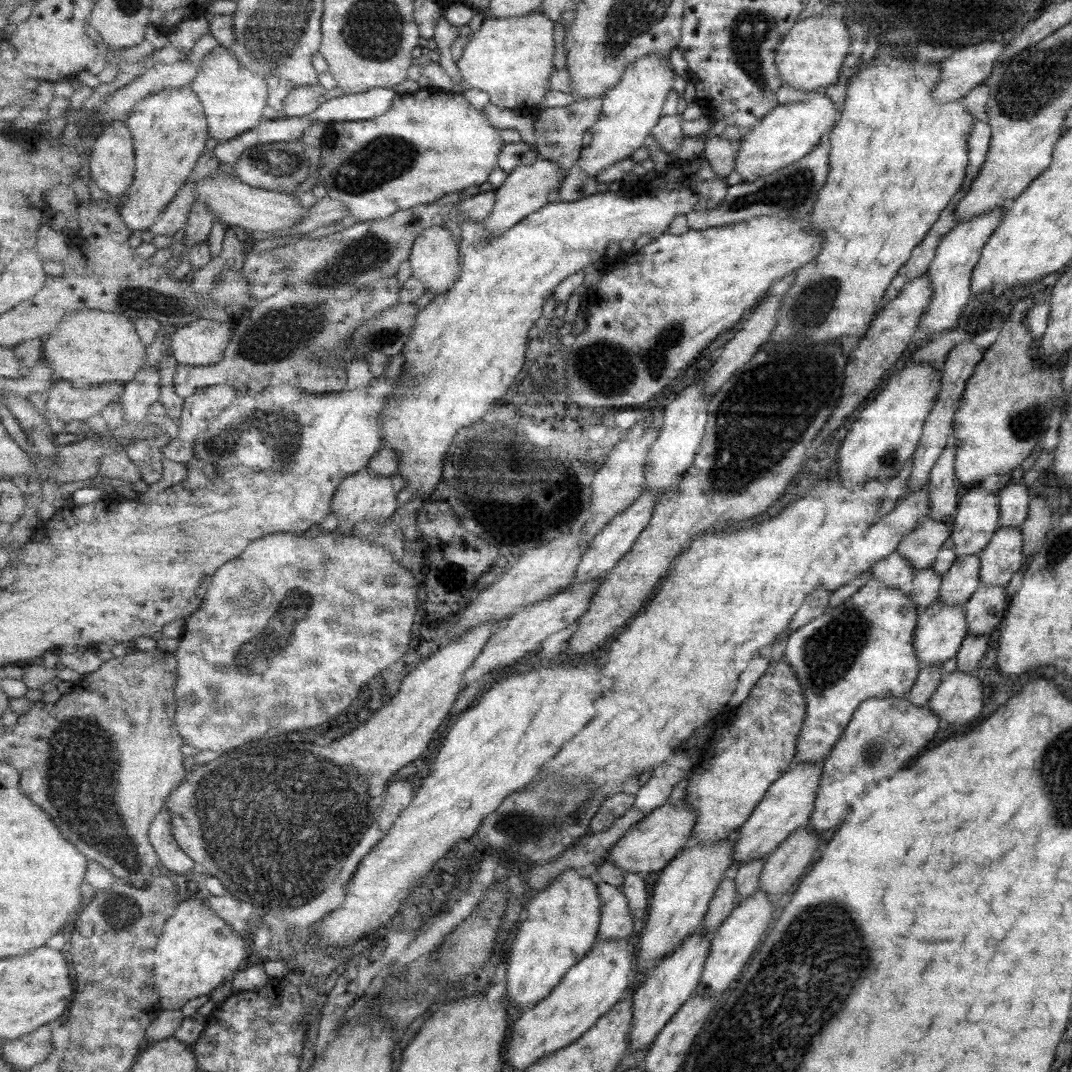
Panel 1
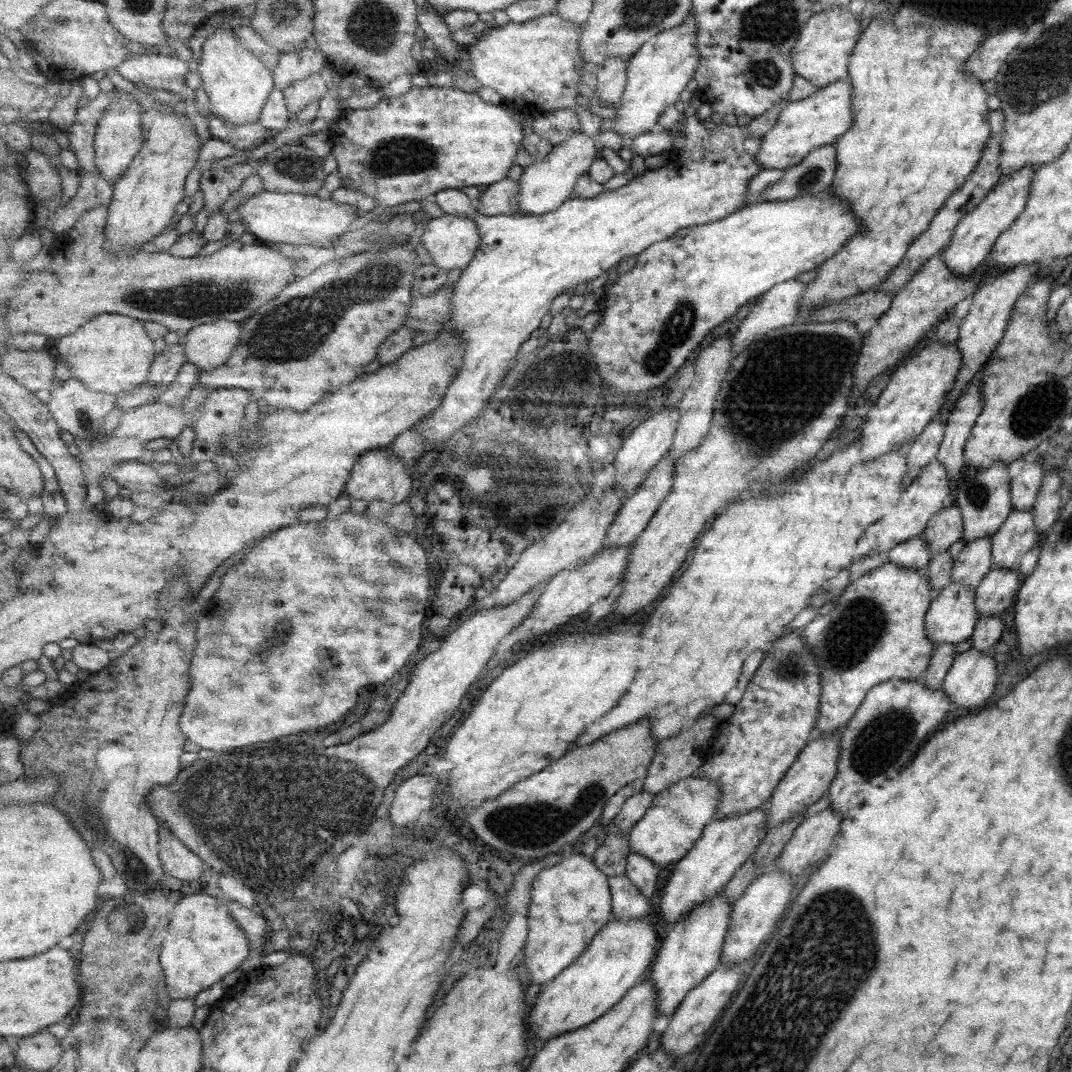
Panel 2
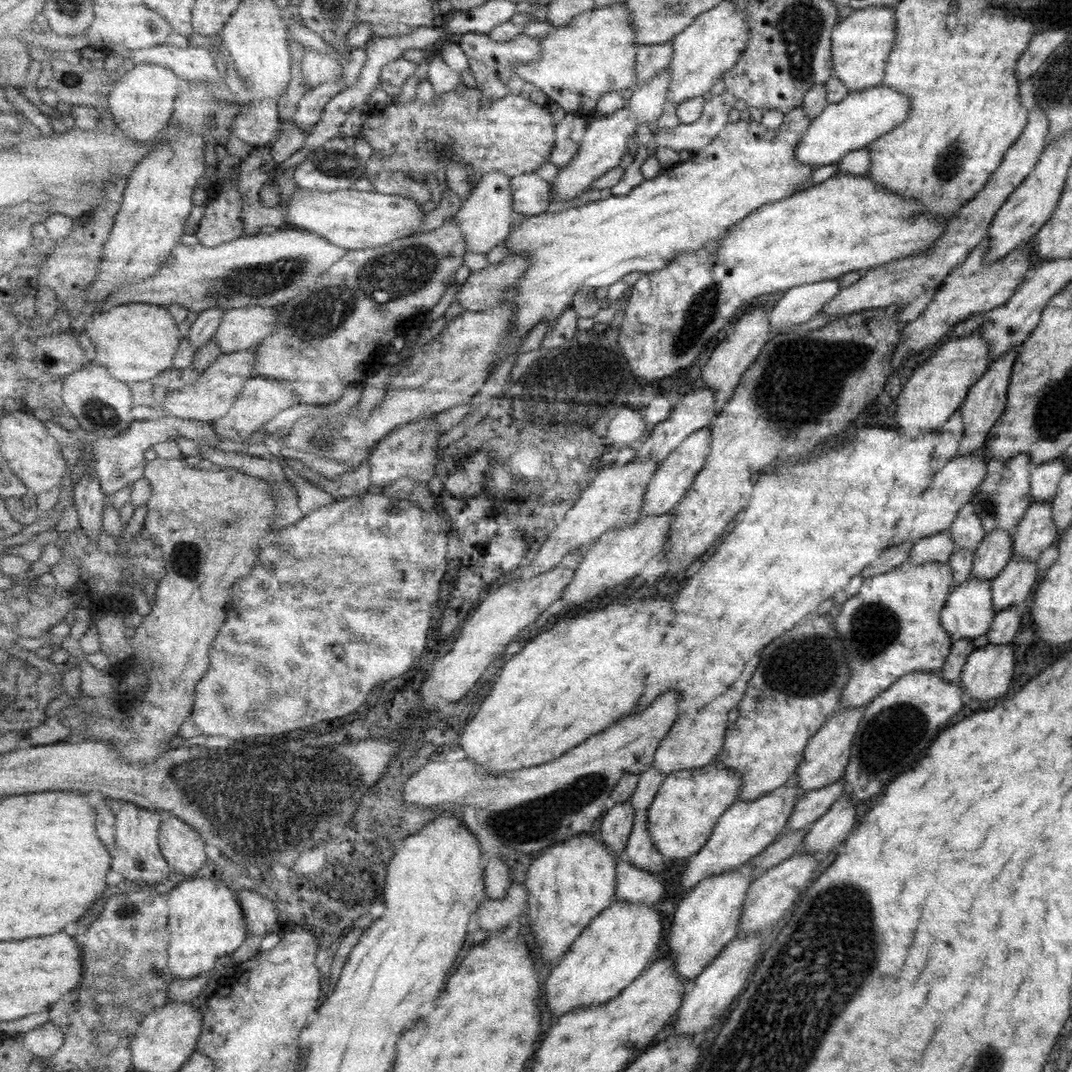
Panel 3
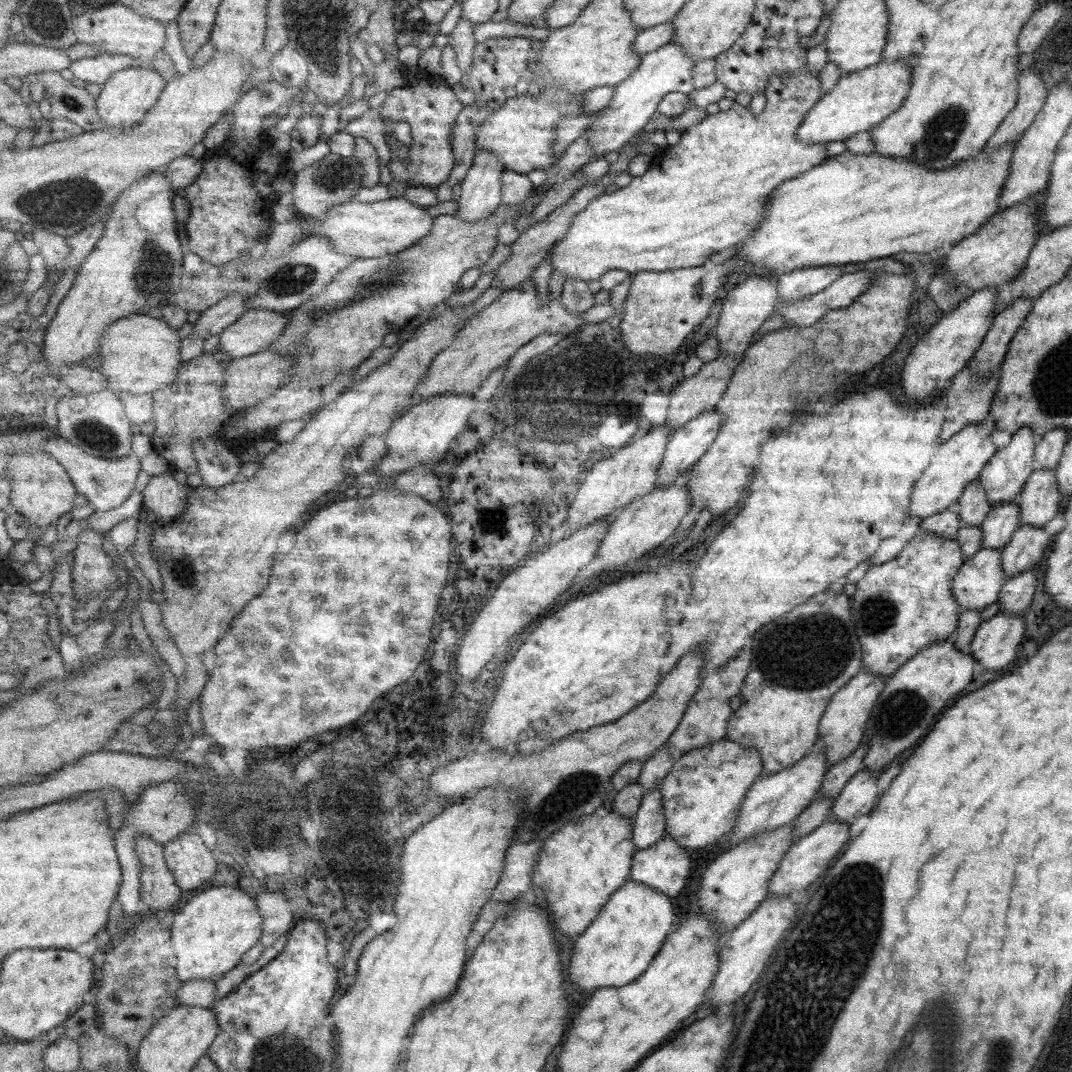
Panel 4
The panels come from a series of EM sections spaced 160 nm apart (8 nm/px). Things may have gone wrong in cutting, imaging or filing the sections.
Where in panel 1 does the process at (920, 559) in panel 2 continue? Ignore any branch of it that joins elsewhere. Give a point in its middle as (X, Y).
(894, 571)

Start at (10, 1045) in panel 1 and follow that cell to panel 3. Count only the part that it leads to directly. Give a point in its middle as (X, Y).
(44, 1042)

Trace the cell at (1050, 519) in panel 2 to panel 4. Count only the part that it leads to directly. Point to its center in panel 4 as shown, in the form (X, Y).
(1069, 473)

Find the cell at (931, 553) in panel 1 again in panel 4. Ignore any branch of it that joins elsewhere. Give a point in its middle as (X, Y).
(973, 506)

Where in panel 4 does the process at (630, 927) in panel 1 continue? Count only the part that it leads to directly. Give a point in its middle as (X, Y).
(666, 868)

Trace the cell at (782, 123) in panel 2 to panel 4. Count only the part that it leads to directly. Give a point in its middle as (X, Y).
(862, 100)

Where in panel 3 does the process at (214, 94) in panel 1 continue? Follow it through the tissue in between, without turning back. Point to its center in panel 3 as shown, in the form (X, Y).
(258, 40)

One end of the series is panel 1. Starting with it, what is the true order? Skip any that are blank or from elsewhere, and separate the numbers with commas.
1, 2, 3, 4

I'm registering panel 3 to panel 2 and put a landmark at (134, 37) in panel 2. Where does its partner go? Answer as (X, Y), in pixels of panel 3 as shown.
(156, 24)

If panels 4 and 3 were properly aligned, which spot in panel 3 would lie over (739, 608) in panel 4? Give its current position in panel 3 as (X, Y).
(744, 613)

